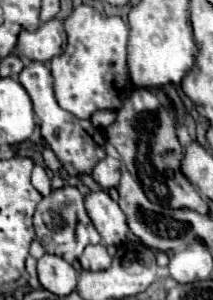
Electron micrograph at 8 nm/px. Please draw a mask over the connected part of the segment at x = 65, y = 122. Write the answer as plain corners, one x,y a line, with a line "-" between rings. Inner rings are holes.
28,62
20,72
20,84
26,88
28,96
32,98
34,114
40,118
40,130
46,144
54,150
56,158
62,162
68,174
78,176
80,172
92,172
94,164
106,156
106,138
102,130
94,128
90,120
80,120
58,106
54,96
54,76
44,62

